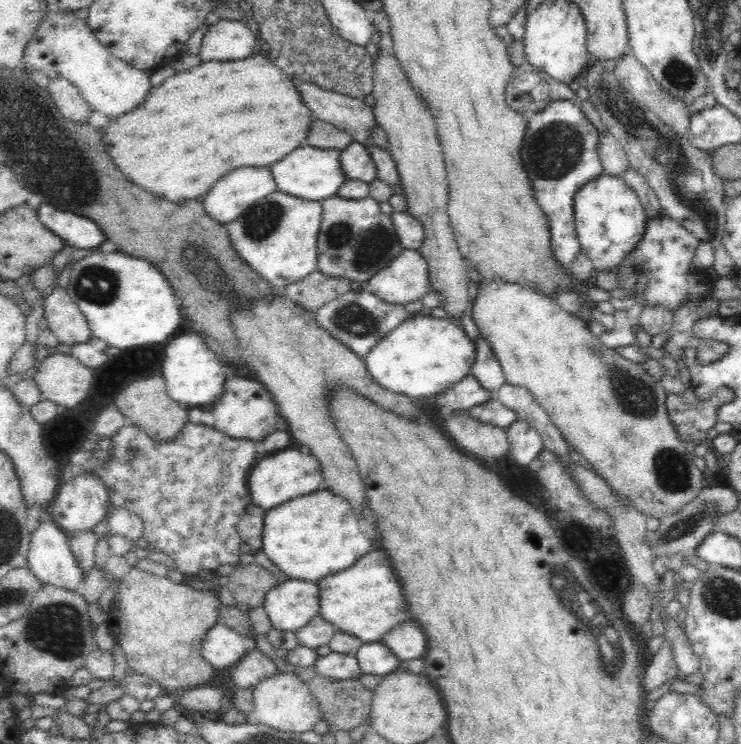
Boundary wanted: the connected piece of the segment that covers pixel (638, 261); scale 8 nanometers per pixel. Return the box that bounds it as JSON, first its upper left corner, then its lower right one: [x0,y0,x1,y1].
[614,210,714,313]

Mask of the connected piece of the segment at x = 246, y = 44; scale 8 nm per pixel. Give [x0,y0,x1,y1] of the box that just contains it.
[197,19,259,62]

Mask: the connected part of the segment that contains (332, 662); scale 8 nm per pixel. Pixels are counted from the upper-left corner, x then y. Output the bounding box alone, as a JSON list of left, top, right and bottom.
[313,651,362,680]

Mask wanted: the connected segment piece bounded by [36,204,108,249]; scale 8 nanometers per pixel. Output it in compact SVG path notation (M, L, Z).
M40 204L36 210L41 224L74 249L88 249L108 244L105 234L94 220L72 212L56 210L50 204Z

